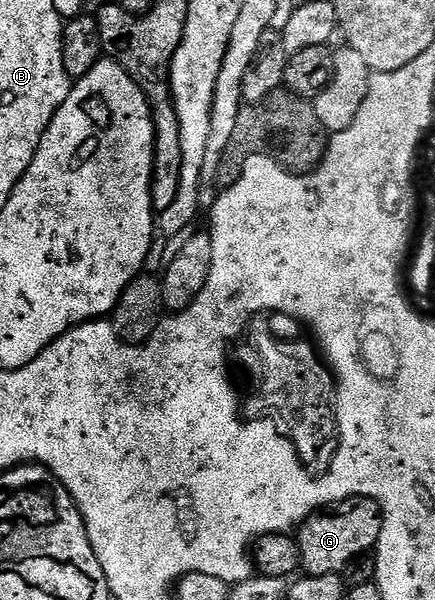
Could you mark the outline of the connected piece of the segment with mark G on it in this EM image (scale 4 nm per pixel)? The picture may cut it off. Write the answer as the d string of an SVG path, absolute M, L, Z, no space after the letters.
M369 497L346 498L336 505L327 506L326 511L313 513L298 529L303 572L310 577L343 574L351 561L375 550L380 544L383 526L384 516L380 505Z

